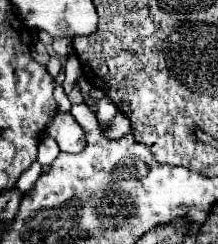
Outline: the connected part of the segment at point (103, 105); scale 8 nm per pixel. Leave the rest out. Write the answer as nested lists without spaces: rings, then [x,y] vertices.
[[[104,97],[104,99],[100,99],[100,101],[96,101],[96,105],[98,105],[98,121],[100,123],[108,123],[116,113],[118,113],[118,109],[116,109],[116,105],[114,103],[110,103],[108,101],[108,97]]]

